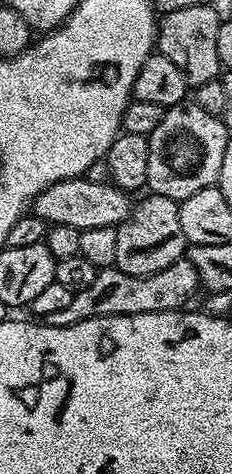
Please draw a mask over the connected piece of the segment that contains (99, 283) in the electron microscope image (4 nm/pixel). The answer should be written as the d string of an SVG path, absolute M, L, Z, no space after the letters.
M185 256L169 264L169 268L161 268L161 272L153 272L153 276L129 276L129 272L103 268L93 280L93 284L89 284L89 288L81 288L81 292L72 294L66 308L45 316L41 322L44 326L61 328L90 318L182 310L190 303L187 301L194 296L195 290L199 289L197 268L193 268L193 264Z

